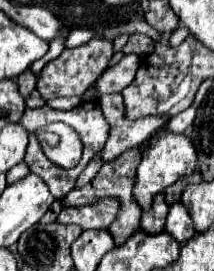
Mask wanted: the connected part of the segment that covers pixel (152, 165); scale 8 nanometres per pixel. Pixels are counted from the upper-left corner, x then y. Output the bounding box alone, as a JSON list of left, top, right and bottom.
[134,131,196,209]

